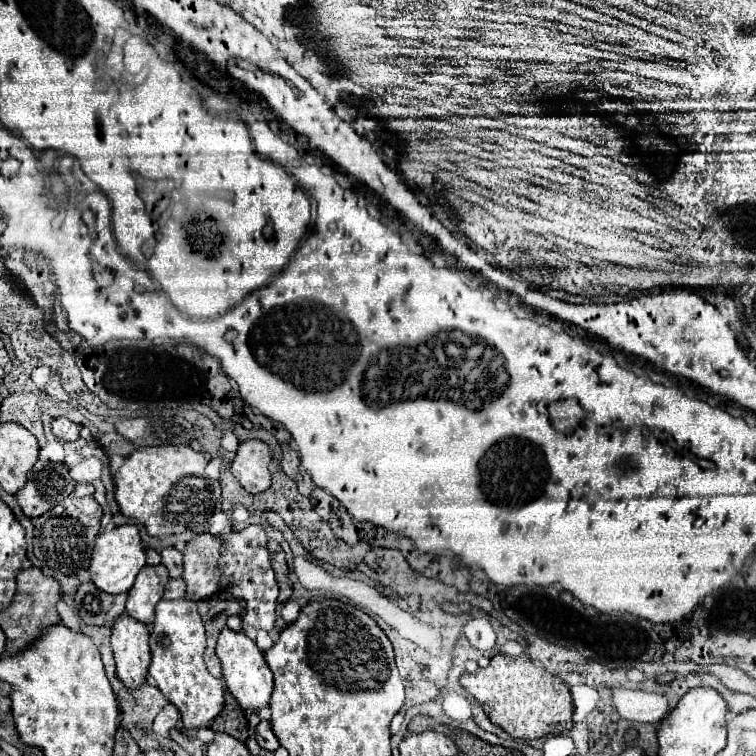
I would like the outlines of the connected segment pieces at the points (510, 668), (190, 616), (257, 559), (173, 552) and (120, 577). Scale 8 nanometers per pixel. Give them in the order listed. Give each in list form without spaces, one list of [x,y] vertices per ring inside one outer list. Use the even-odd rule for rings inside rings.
[[[497,653],[487,667],[465,673],[459,681],[479,701],[491,723],[499,725],[513,739],[541,739],[573,727],[573,699],[569,687],[559,677],[537,667],[527,655],[511,657]]]
[[[187,599],[157,603],[157,615],[151,633],[151,653],[153,661],[149,675],[157,681],[161,693],[179,709],[181,721],[187,729],[197,729],[211,723],[223,709],[223,681],[213,677],[203,661],[205,653],[205,625],[197,613],[197,603]]]
[[[249,525],[243,531],[229,533],[225,537],[225,551],[221,557],[221,585],[227,587],[227,591],[235,599],[245,601],[245,612],[242,616],[242,630],[249,628],[249,637],[255,639],[257,631],[271,631],[275,625],[275,605],[279,587],[273,577],[269,551],[267,551],[267,537],[261,525]]]
[[[165,547],[161,549],[161,563],[169,569],[169,577],[181,577],[183,573],[183,557],[181,551],[177,551],[175,547]]]
[[[121,525],[121,527],[115,527],[113,531],[105,531],[97,537],[89,573],[93,577],[93,583],[101,591],[113,593],[113,595],[127,593],[131,589],[137,573],[143,567],[145,567],[145,549],[143,549],[137,525]]]

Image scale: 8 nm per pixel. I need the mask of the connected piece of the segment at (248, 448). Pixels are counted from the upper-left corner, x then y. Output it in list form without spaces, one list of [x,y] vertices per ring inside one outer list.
[[[247,439],[239,443],[237,455],[231,463],[231,473],[237,477],[237,481],[243,485],[249,493],[261,493],[269,489],[271,475],[267,471],[267,465],[271,461],[269,447],[259,439]]]

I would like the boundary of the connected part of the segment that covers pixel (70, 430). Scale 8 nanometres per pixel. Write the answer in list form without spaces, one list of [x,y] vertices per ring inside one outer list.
[[[65,417],[53,419],[51,431],[53,431],[55,437],[65,439],[65,441],[77,441],[77,439],[79,439],[79,425],[75,425],[73,421],[69,421],[69,419],[65,419]]]

